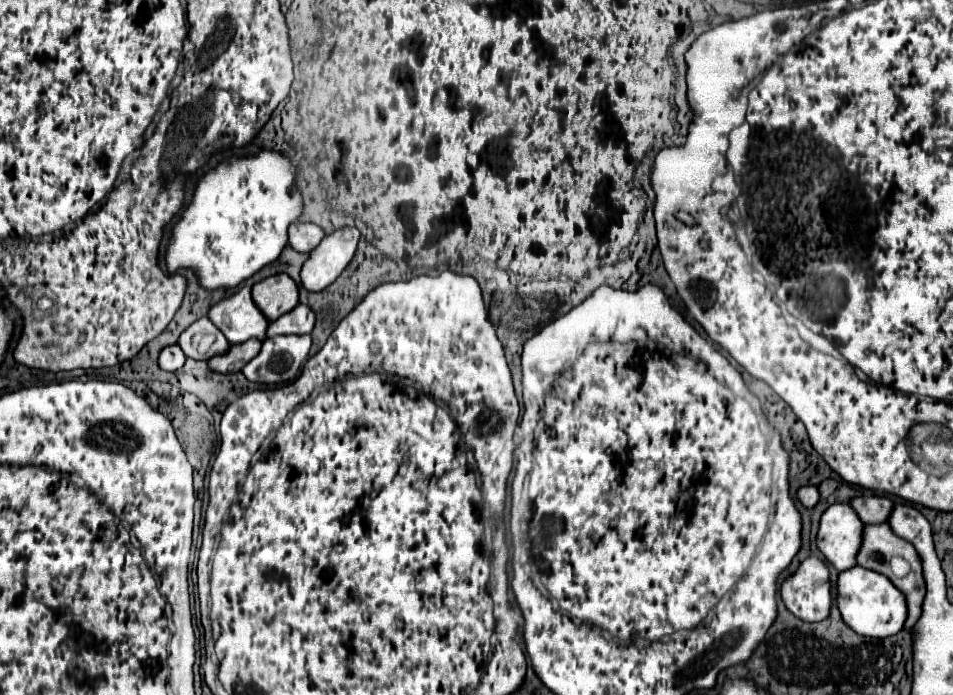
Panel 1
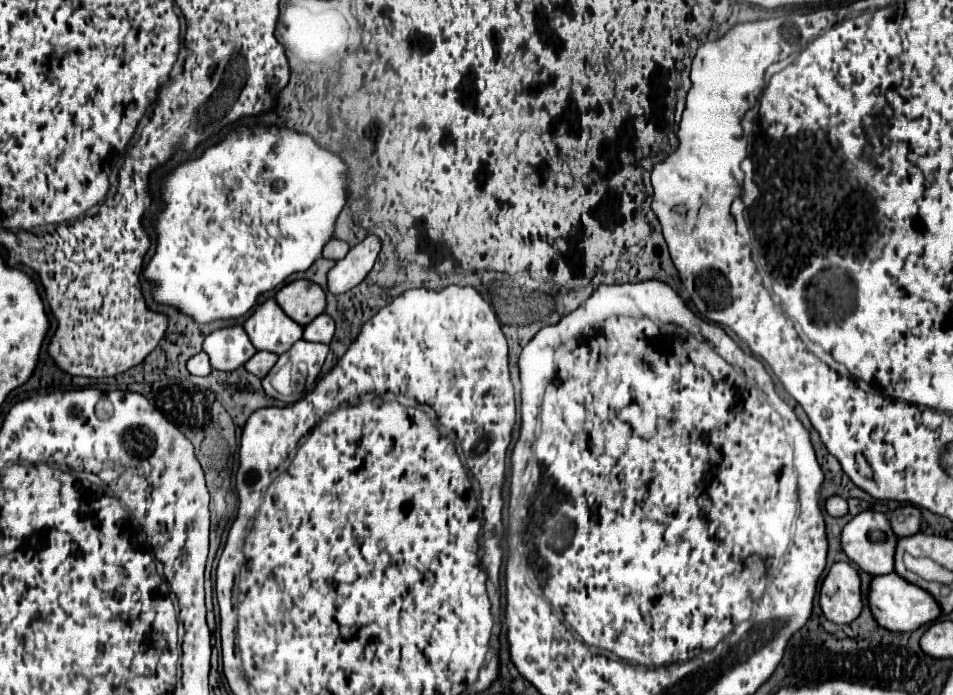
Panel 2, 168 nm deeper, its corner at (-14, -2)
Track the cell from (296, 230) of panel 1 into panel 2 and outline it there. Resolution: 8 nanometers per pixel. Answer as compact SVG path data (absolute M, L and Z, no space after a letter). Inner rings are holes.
M332 239L326 247L324 247L324 257L326 259L332 259L332 261L338 261L338 259L344 259L346 253L350 251L350 245L346 241L340 241L340 239Z

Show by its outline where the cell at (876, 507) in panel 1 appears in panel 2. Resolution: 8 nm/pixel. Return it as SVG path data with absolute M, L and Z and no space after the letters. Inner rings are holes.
M904 505L894 509L894 513L888 513L888 519L892 523L892 529L896 531L896 535L900 537L908 537L908 535L916 535L920 533L920 525L922 525L922 513L918 507L914 505Z

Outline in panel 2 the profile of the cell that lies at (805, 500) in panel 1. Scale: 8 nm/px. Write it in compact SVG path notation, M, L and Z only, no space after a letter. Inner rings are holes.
M830 497L826 501L826 511L832 515L832 517L844 517L848 513L848 503L844 497Z

